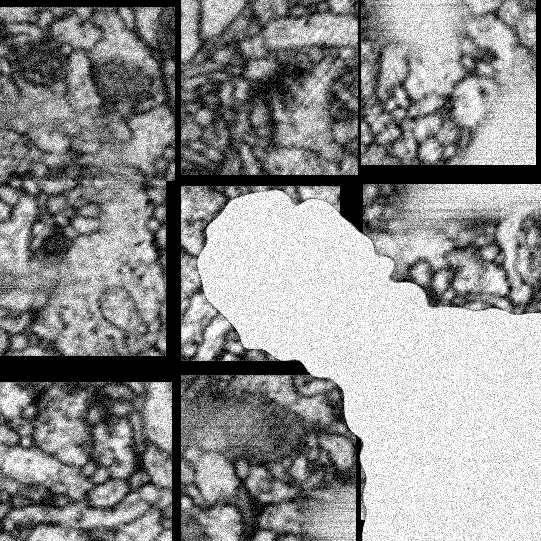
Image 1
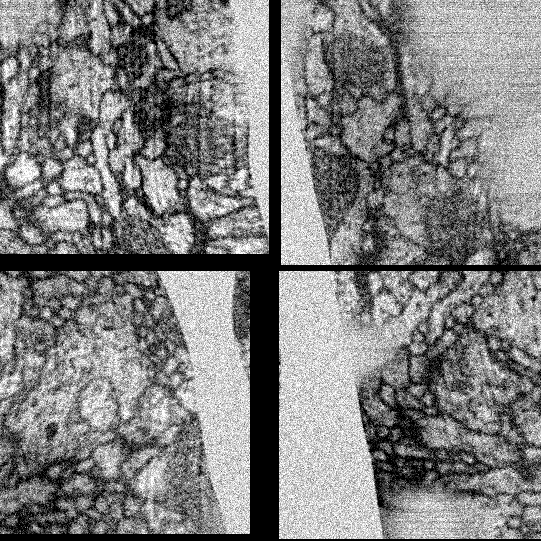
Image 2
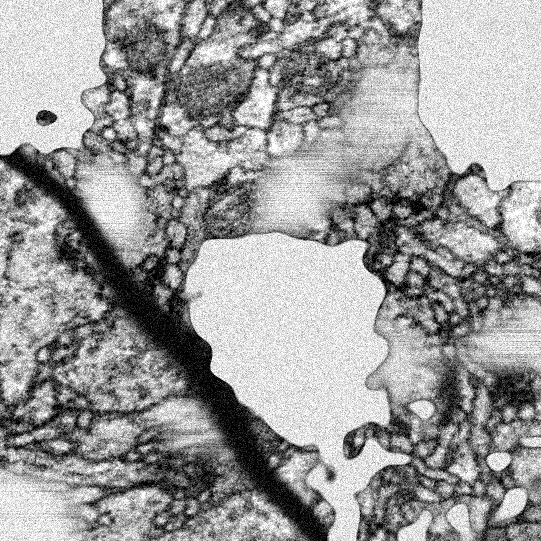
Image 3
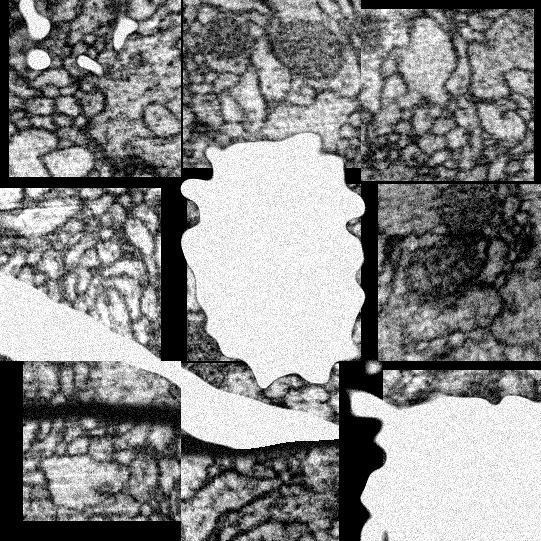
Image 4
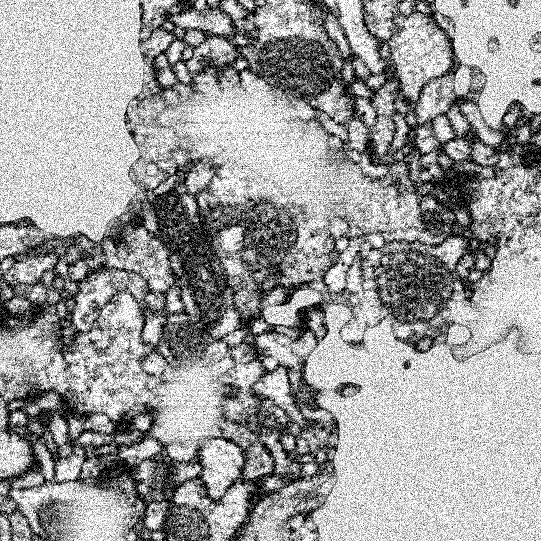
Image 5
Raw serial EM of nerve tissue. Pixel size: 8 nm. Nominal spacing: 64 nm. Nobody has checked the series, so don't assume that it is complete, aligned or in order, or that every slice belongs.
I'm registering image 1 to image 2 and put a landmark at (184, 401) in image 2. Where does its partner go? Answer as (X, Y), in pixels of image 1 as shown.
(42, 140)

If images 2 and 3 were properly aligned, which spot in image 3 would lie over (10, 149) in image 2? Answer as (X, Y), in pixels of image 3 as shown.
(480, 443)

